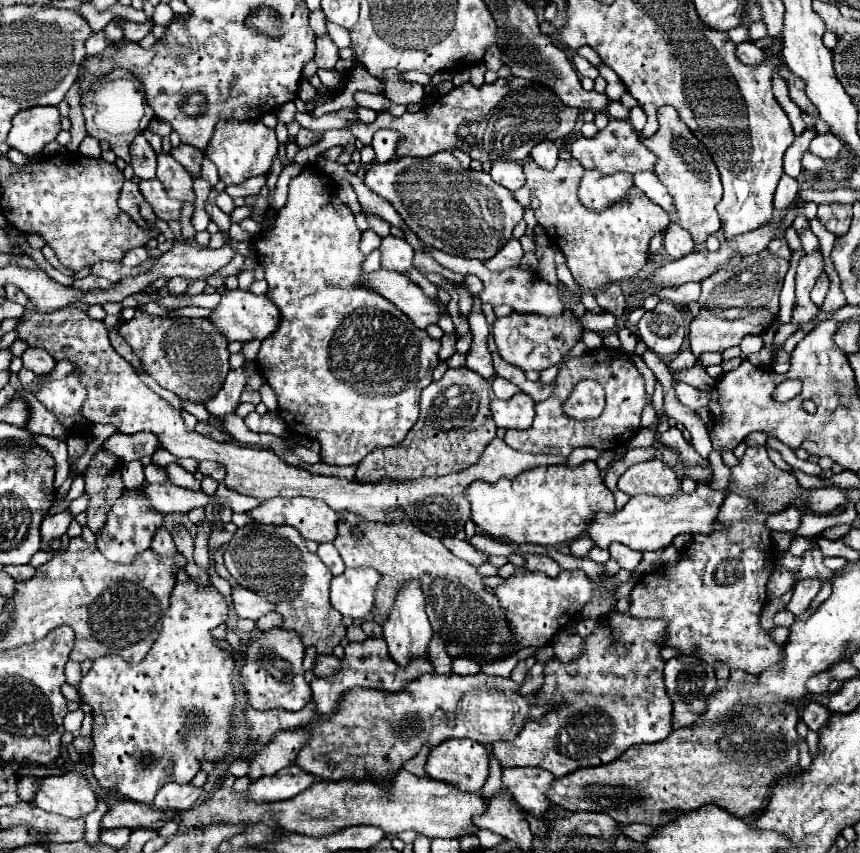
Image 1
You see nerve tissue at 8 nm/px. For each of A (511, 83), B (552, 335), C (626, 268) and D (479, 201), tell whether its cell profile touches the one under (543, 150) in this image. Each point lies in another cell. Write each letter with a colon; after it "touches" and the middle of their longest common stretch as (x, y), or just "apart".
A: touches (540, 142)
B: apart
C: touches (544, 168)
D: apart

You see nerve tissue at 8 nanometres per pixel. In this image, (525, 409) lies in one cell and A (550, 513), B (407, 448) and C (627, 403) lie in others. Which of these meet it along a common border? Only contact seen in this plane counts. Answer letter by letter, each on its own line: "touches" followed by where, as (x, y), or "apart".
A: apart
B: touches (492, 414)
C: touches (531, 423)

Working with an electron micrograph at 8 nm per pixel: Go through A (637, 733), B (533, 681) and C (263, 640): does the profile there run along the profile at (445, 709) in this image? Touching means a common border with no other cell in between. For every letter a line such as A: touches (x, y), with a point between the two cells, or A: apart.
A: touches (527, 720)
B: touches (525, 693)
C: touches (277, 707)

